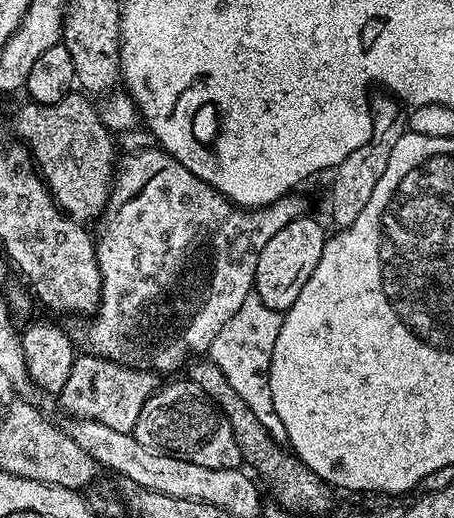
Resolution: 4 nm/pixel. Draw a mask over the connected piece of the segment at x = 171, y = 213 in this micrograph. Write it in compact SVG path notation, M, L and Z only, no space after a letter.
M155 146L150 147L144 152L135 152L132 156L127 156L124 160L122 157L118 161L111 185L111 196L94 225L96 228L93 228L95 253L101 270L101 298L98 308L93 313L95 321L87 328L86 351L92 356L112 360L114 364L124 364L130 368L146 368L148 372L164 374L163 372L171 372L174 368L182 369L196 354L206 353L210 349L213 338L217 338L221 326L225 326L225 322L229 322L229 318L233 318L233 314L241 310L241 302L245 302L245 298L252 295L257 258L265 242L269 242L269 238L273 238L277 230L289 226L289 222L304 215L305 208L299 194L282 196L277 202L264 208L250 210L240 208L238 204L232 204L224 193L218 192L216 188L193 175L188 168L181 166L181 162L177 162L177 158L173 158L171 153Z

